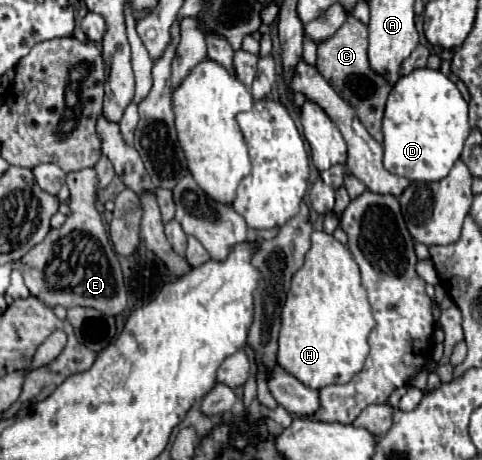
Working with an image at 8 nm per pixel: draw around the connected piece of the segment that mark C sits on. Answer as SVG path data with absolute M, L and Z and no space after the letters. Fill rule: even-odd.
M349 16L349 20L327 40L317 44L317 70L321 72L321 76L325 76L325 80L333 86L335 92L339 92L339 96L345 102L359 102L355 106L355 112L361 120L361 124L367 128L367 132L375 138L375 140L383 140L381 134L381 120L383 120L383 112L385 112L385 102L387 102L387 94L391 92L391 84L377 72L373 72L369 68L369 56L367 56L367 26L361 24L357 18Z

